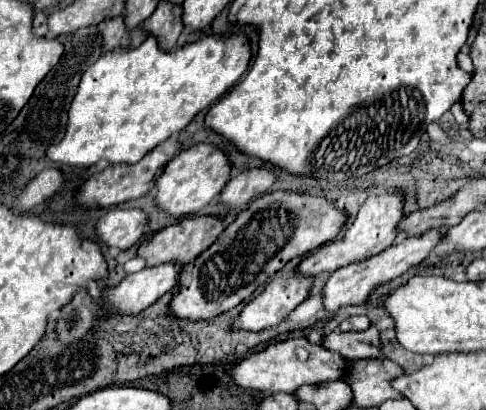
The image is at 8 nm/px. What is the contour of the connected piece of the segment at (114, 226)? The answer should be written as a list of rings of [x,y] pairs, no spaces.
[[[112,209],[96,223],[96,237],[106,247],[128,249],[144,235],[148,217],[142,211]]]

